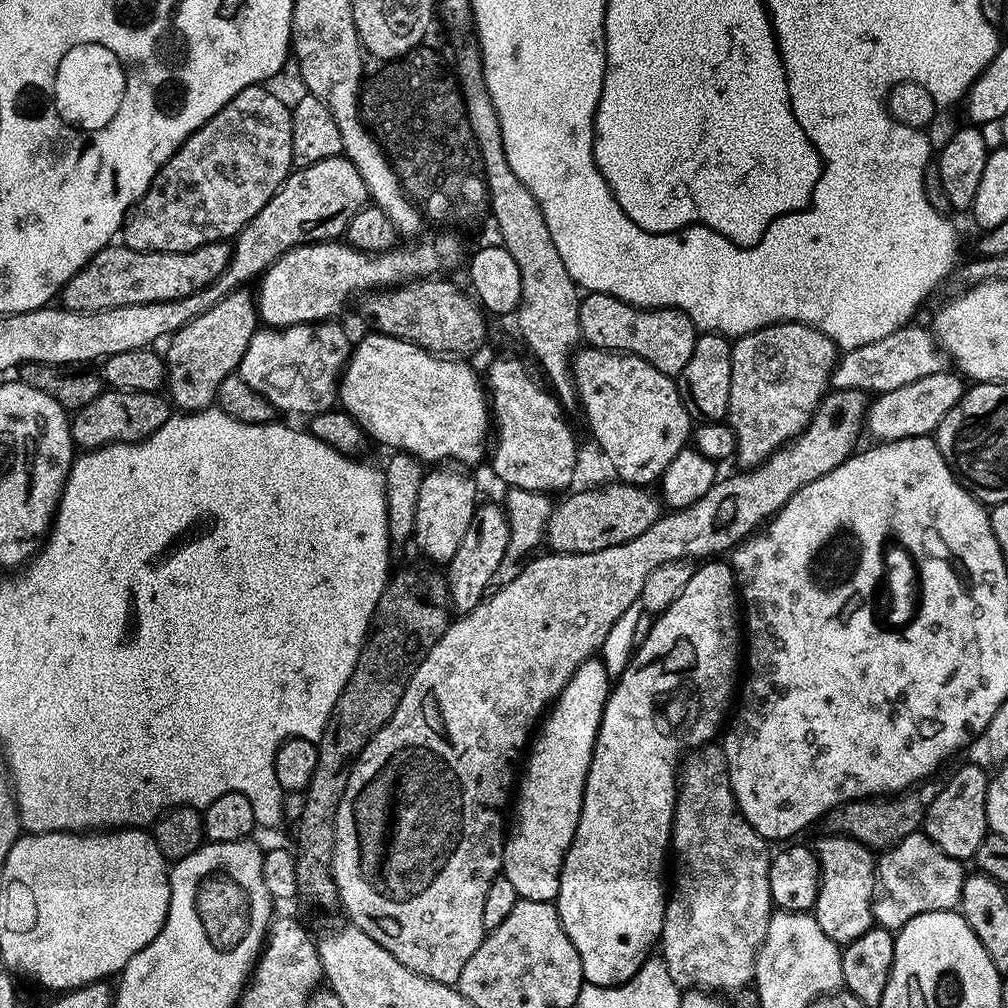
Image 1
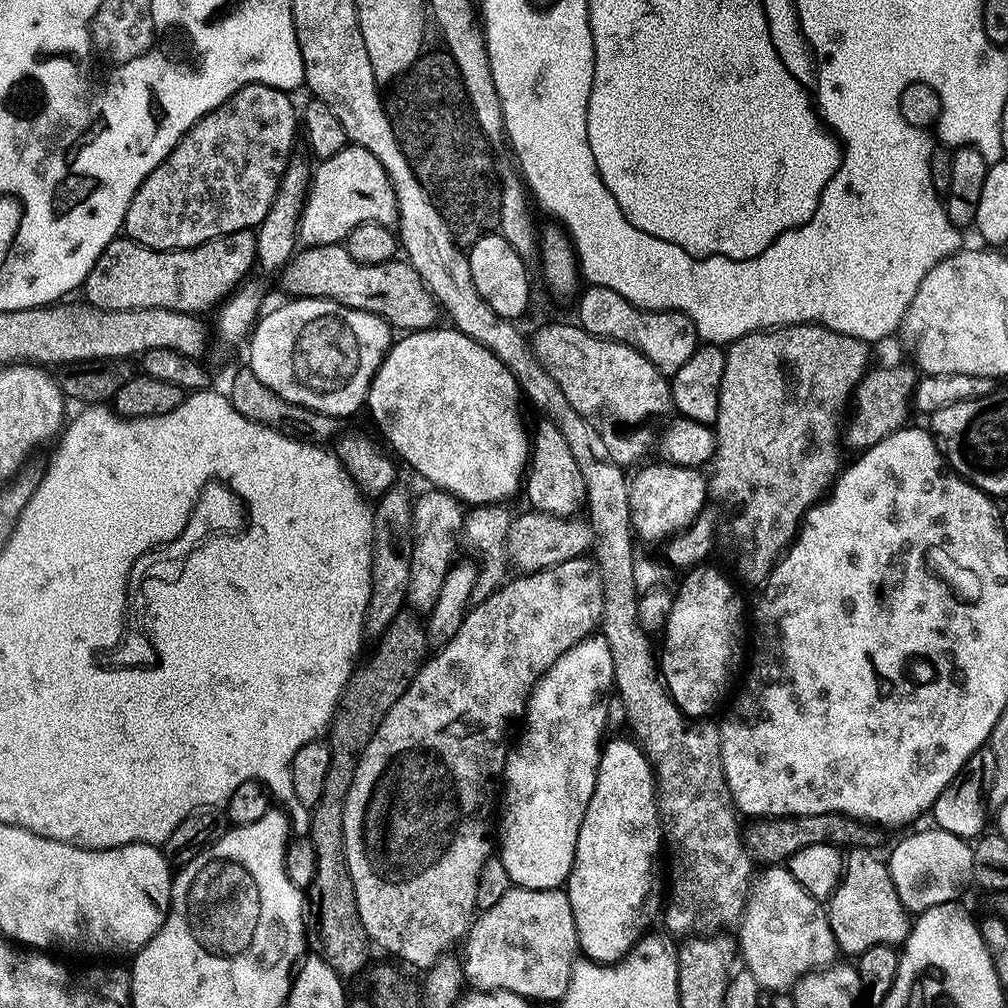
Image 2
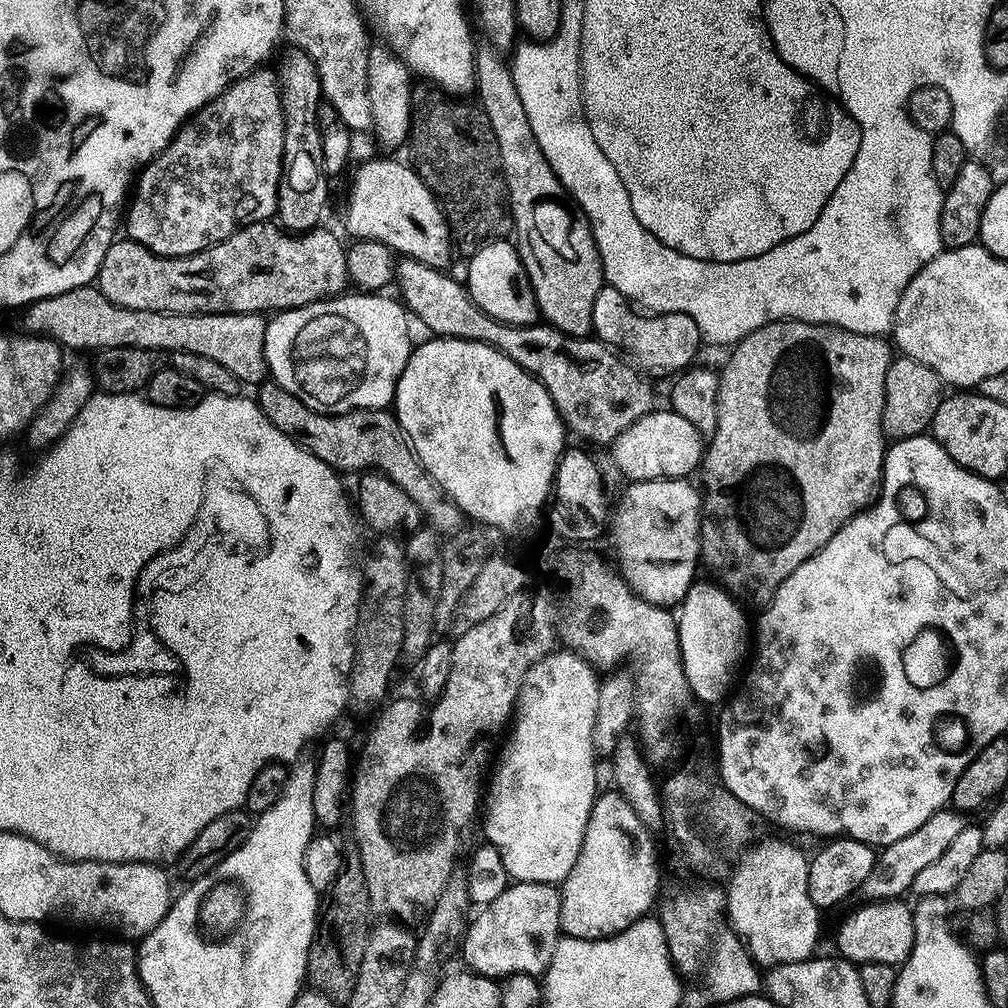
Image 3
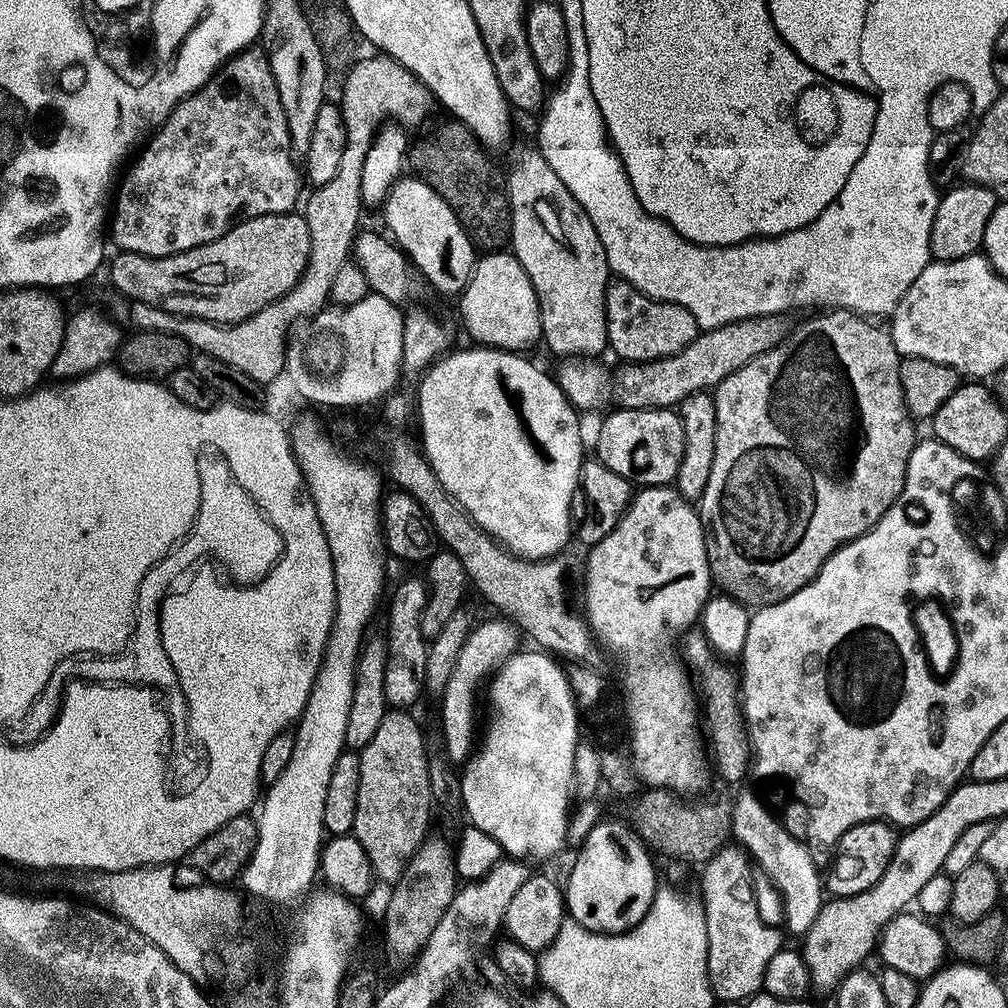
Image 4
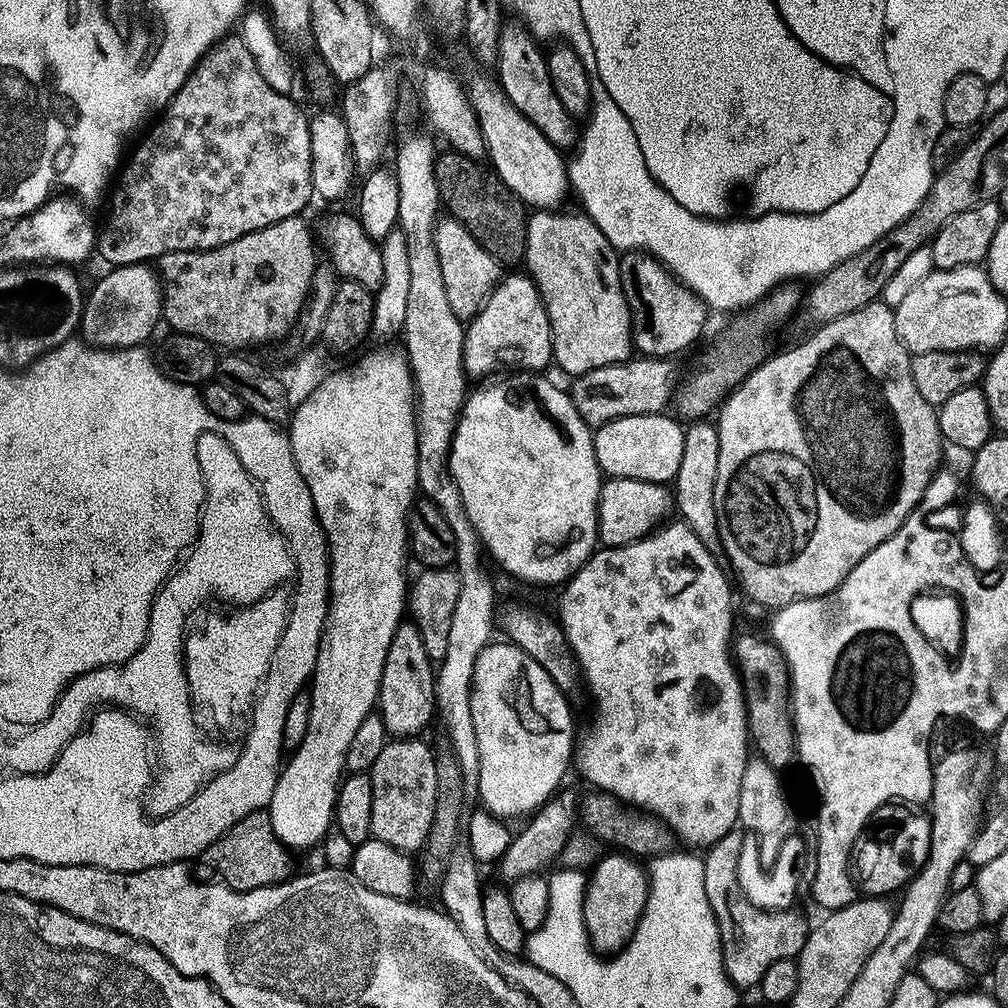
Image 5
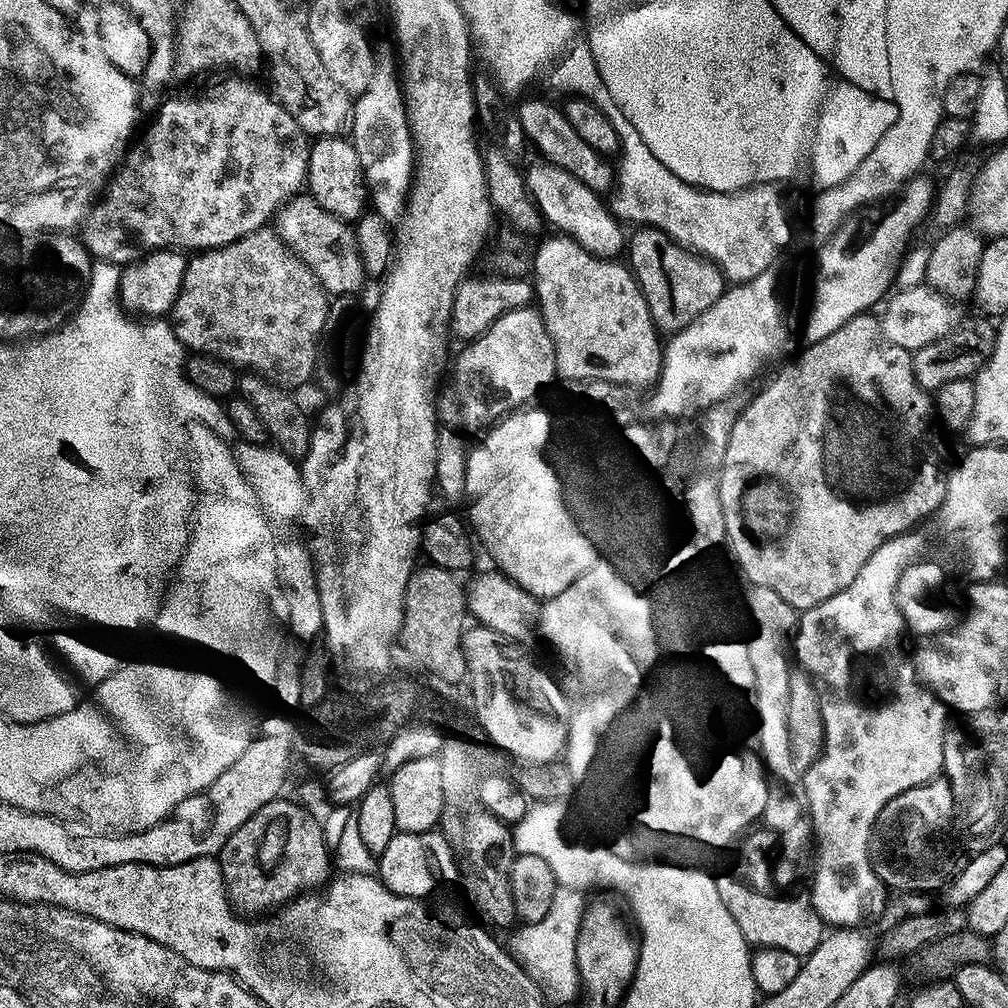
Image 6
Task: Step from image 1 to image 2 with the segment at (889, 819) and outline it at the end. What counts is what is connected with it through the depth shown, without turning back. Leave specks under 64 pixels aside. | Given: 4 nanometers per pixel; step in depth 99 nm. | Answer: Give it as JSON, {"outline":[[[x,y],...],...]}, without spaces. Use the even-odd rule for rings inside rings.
{"outline":[[[823,812],[822,814],[785,816],[783,818],[760,818],[745,829],[745,848],[753,863],[760,866],[778,866],[790,857],[805,849],[806,846],[834,845],[839,848],[865,848],[876,850],[883,842],[883,832],[877,825],[867,821],[842,815],[841,812]]]}

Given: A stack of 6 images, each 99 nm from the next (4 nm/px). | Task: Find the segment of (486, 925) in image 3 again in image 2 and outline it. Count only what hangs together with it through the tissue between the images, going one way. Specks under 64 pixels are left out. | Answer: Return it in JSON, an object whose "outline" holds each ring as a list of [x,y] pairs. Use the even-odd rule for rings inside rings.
{"outline":[[[513,886],[510,890],[506,890],[506,894],[502,894],[502,899],[494,906],[490,906],[490,910],[480,912],[472,921],[472,927],[469,928],[466,939],[463,941],[462,963],[465,981],[473,989],[481,992],[513,992],[519,996],[523,996],[529,1002],[535,1000],[553,1000],[559,1002],[563,1000],[566,990],[570,986],[570,974],[573,966],[576,965],[578,959],[578,945],[576,942],[576,927],[574,926],[574,910],[570,910],[570,898],[567,891],[563,887],[559,888],[517,888]]]}

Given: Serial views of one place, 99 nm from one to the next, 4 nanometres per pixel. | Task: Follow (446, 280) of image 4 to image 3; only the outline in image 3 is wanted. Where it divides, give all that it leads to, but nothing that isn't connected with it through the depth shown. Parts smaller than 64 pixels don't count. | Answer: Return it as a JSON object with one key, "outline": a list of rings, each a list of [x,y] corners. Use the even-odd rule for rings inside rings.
{"outline":[[[368,160],[365,164],[357,166],[356,173],[352,176],[352,185],[348,188],[348,205],[344,208],[344,228],[349,232],[349,237],[357,240],[377,240],[385,244],[387,248],[391,248],[393,253],[410,260],[417,260],[423,264],[429,264],[431,268],[447,269],[449,267],[447,265],[448,259],[451,258],[452,252],[454,253],[454,241],[448,231],[448,223],[444,221],[444,215],[440,207],[436,205],[436,199],[432,196],[432,191],[422,182],[422,178],[418,178],[418,174],[412,167],[407,163],[399,164],[396,160]]]}

